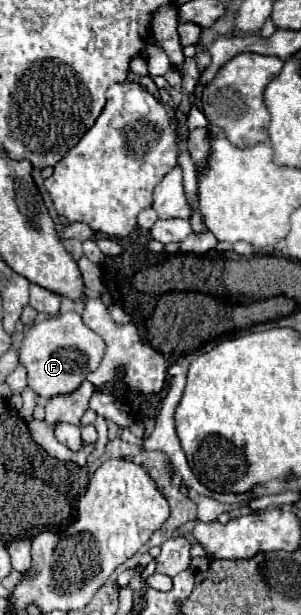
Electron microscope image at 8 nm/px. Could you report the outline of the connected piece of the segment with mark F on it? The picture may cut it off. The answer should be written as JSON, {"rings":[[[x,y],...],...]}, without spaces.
{"rings":[[[68,311],[26,329],[26,337],[20,347],[20,363],[28,371],[28,387],[36,395],[52,399],[56,395],[74,393],[86,375],[98,367],[104,351],[104,339],[88,329],[78,313]]]}

